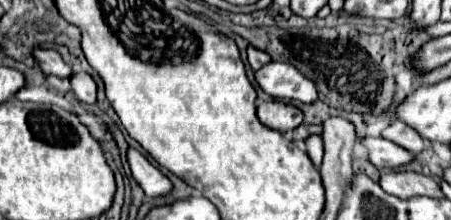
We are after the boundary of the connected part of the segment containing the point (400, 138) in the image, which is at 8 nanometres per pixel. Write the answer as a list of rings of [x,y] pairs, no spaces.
[[[393,121],[387,129],[383,129],[381,135],[385,139],[389,139],[389,141],[393,141],[393,143],[405,147],[405,149],[409,149],[415,155],[425,149],[423,147],[423,137],[415,129],[411,129],[409,125],[405,125],[403,121]]]

